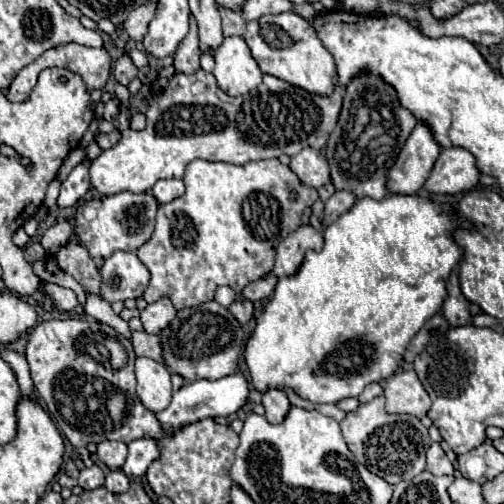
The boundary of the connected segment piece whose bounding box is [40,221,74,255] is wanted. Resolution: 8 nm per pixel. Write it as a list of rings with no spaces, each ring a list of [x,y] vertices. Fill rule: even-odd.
[[[56,223],[56,225],[52,225],[50,229],[46,229],[46,233],[42,235],[42,239],[40,239],[40,243],[44,245],[44,249],[50,253],[50,255],[54,255],[62,245],[66,245],[68,243],[68,239],[72,237],[72,231],[74,231],[74,227],[72,227],[72,223]]]

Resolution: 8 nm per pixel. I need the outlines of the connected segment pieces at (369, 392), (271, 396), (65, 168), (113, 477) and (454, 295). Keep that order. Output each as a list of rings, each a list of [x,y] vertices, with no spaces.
[[[370,383],[370,385],[366,385],[366,389],[358,395],[358,399],[360,399],[360,403],[368,403],[368,401],[372,401],[374,397],[378,397],[380,393],[382,393],[380,383]]]
[[[278,389],[266,391],[264,397],[262,397],[262,405],[266,409],[266,419],[270,423],[280,423],[286,417],[286,413],[290,411],[288,397],[282,391],[278,391]]]
[[[76,147],[76,149],[72,149],[70,153],[68,153],[68,157],[64,159],[64,163],[62,163],[62,167],[58,169],[58,175],[56,175],[56,179],[58,181],[64,181],[66,177],[68,177],[68,173],[78,165],[78,163],[82,163],[84,161],[84,147]]]
[[[114,469],[114,471],[106,473],[106,485],[104,487],[110,493],[122,493],[122,491],[130,489],[130,479],[120,469]]]
[[[452,273],[450,279],[448,279],[448,297],[444,301],[444,315],[446,319],[454,325],[454,327],[460,327],[460,325],[470,325],[472,323],[472,315],[470,315],[470,309],[468,309],[468,301],[466,297],[462,295],[460,291],[460,285],[458,285],[458,275]]]

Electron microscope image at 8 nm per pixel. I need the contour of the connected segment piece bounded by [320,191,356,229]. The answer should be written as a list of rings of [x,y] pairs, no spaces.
[[[336,191],[326,203],[324,203],[324,213],[322,213],[322,229],[334,223],[342,213],[346,213],[352,205],[356,203],[354,193],[350,191]]]

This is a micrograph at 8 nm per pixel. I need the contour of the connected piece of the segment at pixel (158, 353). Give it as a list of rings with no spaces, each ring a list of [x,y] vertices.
[[[136,331],[132,335],[132,345],[134,345],[137,357],[150,357],[162,363],[162,345],[160,345],[158,335]]]

